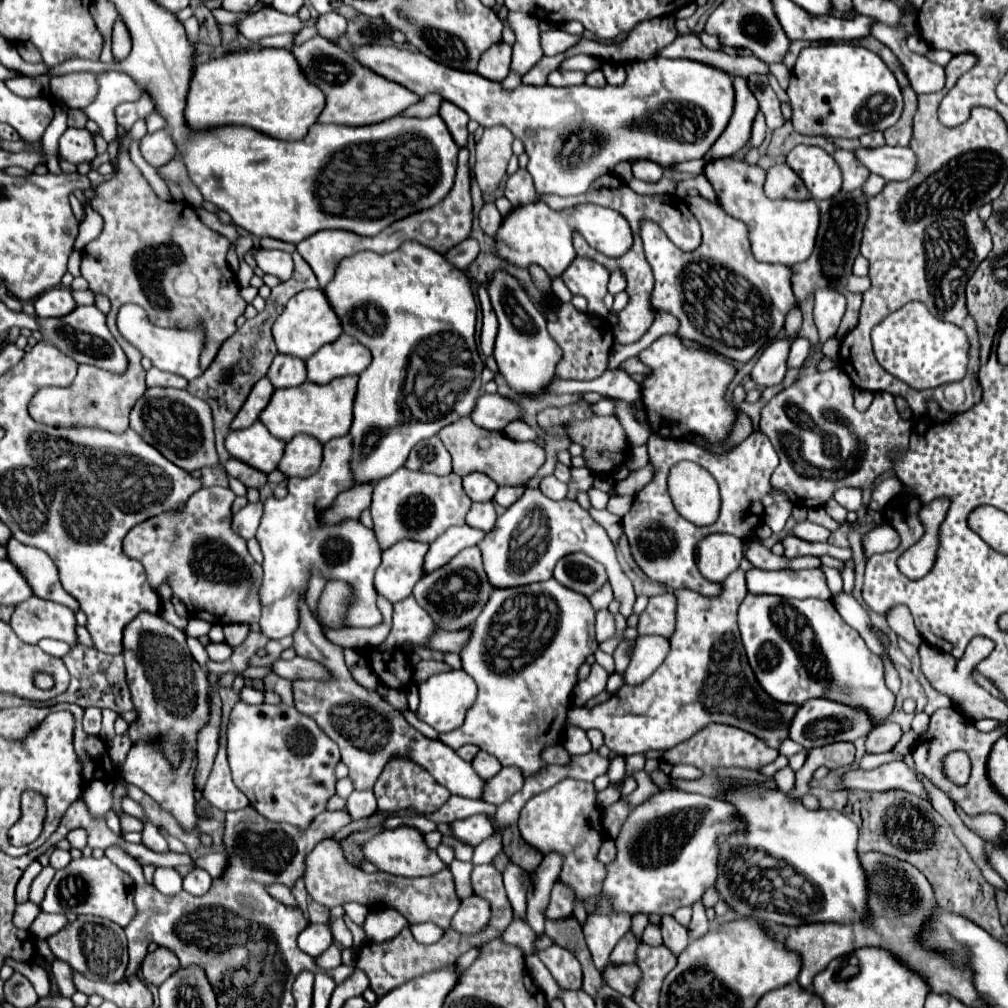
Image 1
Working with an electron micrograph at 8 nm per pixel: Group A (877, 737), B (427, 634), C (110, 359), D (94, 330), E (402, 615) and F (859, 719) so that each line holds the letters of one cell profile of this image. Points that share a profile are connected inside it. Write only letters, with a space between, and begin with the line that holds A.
A
B E
C D
F

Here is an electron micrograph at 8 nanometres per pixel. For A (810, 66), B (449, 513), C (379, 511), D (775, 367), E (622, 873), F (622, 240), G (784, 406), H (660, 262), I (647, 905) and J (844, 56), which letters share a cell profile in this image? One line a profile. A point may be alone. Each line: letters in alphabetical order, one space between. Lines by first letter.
A J
B C
D
E I
F
G
H

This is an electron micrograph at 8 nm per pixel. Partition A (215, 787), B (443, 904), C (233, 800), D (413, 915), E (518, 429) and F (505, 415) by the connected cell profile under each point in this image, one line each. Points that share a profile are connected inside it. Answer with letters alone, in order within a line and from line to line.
A C
B D
E
F

